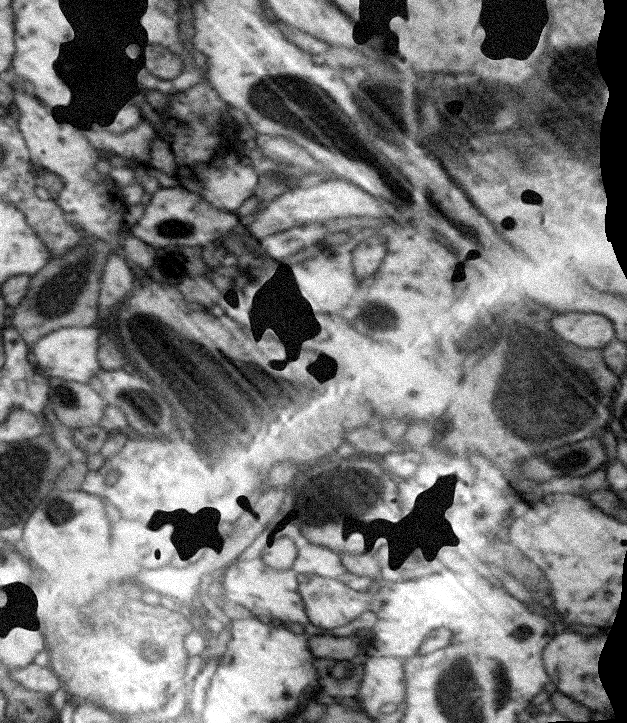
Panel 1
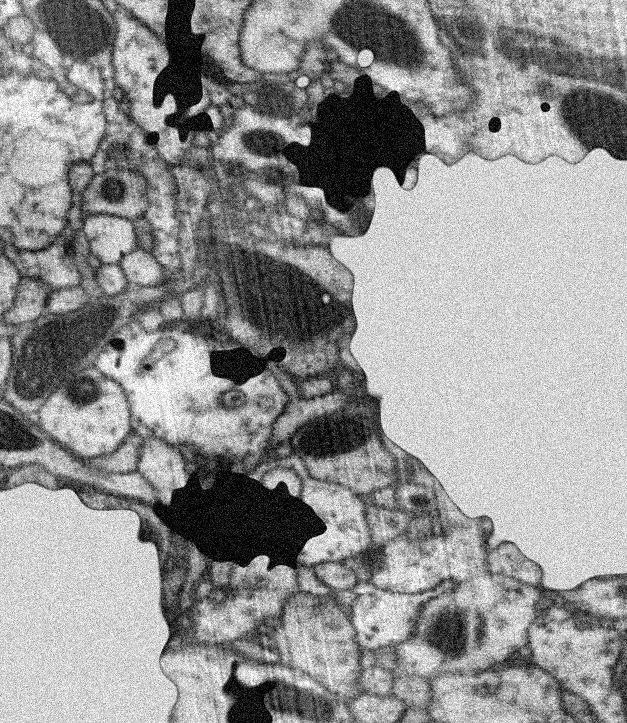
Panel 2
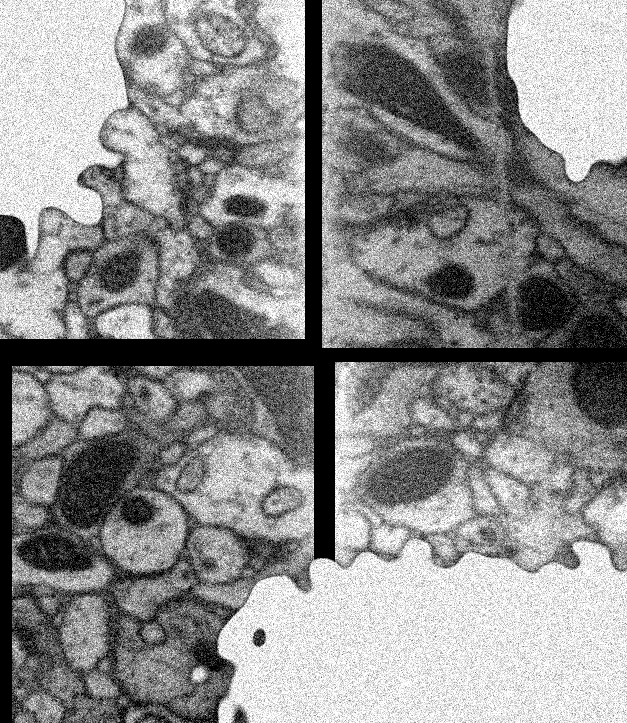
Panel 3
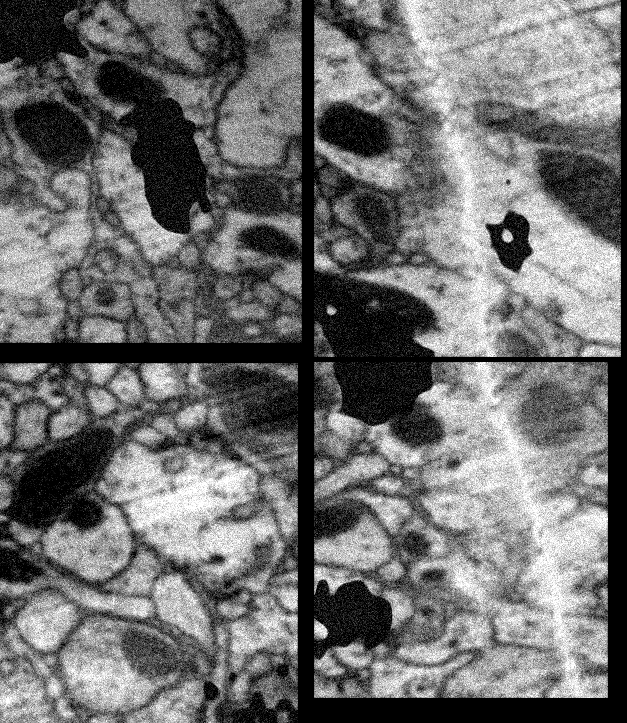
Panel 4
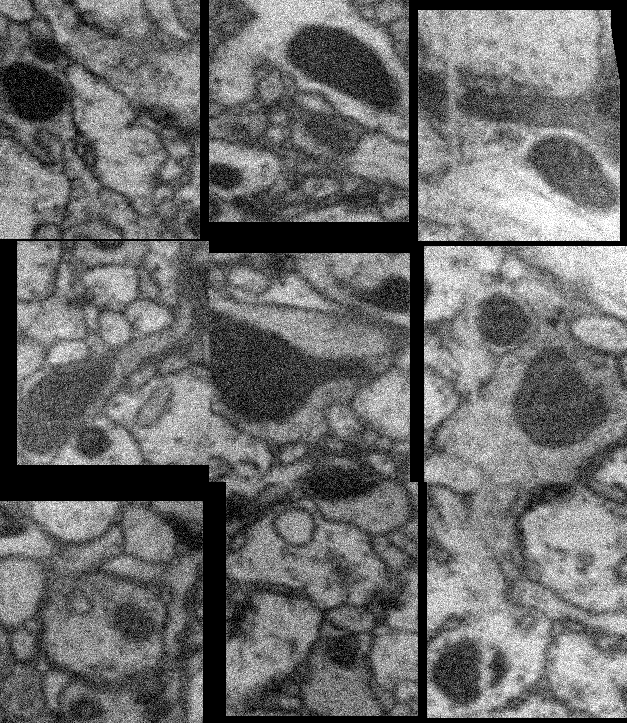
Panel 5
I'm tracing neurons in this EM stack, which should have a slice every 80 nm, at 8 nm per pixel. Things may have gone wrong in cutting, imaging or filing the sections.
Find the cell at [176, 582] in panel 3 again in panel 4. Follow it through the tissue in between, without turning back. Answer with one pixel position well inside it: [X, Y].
[143, 570]

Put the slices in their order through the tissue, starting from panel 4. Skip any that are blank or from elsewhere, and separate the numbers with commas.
4, 2, 5, 3, 1

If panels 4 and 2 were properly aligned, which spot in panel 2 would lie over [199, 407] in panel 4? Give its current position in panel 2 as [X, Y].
[204, 289]

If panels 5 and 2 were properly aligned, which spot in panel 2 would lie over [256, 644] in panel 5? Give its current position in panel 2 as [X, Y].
[237, 596]

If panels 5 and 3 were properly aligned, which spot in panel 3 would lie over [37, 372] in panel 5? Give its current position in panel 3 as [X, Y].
[75, 443]

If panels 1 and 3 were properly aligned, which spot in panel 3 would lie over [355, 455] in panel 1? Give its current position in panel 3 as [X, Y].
[432, 433]

